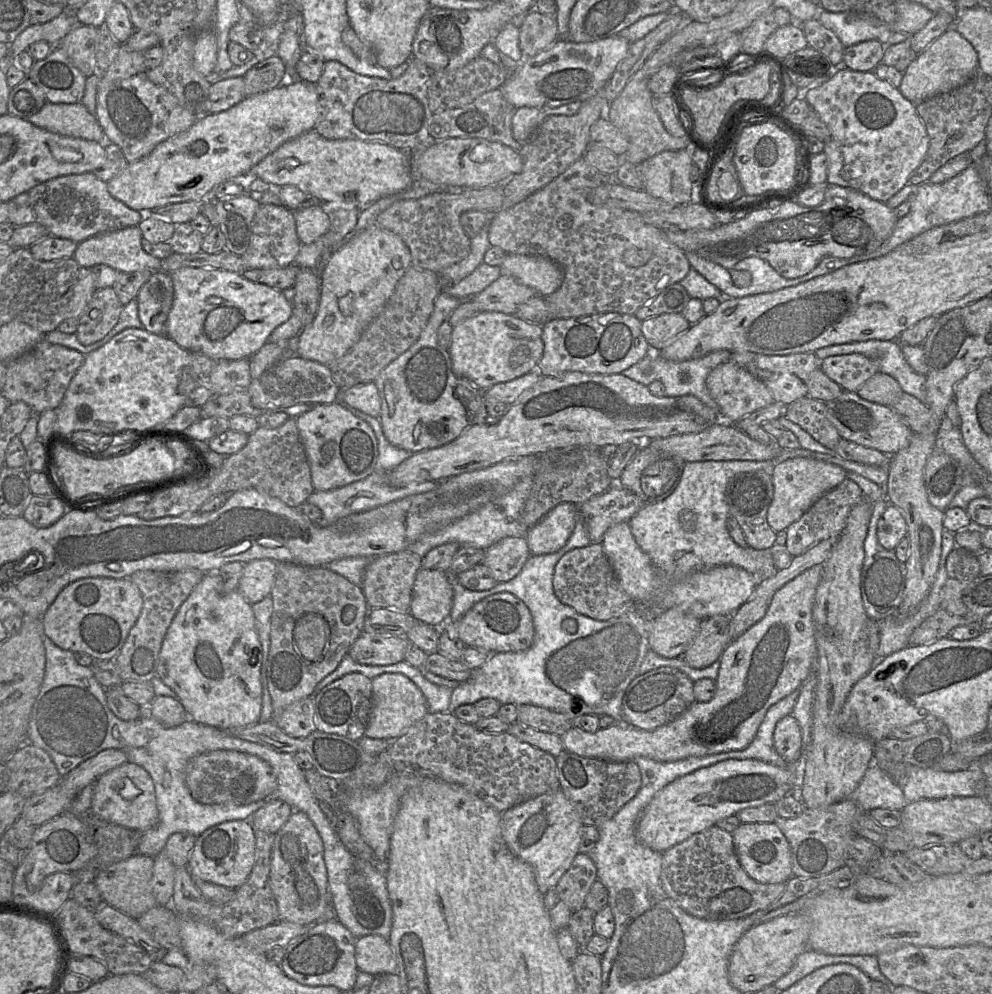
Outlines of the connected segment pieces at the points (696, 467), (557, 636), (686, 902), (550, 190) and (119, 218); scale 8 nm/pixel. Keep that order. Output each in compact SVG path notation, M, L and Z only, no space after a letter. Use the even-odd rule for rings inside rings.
M785 416L777 420L786 430L797 437L800 448L781 449L775 458L764 461L686 462L673 492L662 501L644 504L630 519L629 524L637 544L650 557L654 565L667 576L683 579L697 571L728 565L742 568L755 577L758 582L762 582L791 564L793 556L788 552L786 546L775 544L770 549L756 550L751 547L743 548L731 538L727 529L727 519L730 517L730 513L726 492L728 484L736 475L753 471L765 471L772 475L774 467L783 461L797 457L812 458L845 469L847 477L859 485L865 498L871 503L887 499L889 466L876 467L844 460L834 450L820 444Z
M578 518L573 533L562 549L552 554L531 555L516 577L510 581L498 583L489 590L468 590L459 583L456 574L450 574L449 572L449 580L453 587L454 597L448 623L459 621L476 603L486 597L497 593L508 592L523 601L532 615L535 635L533 644L529 649L519 652L491 653L490 658L483 665L472 670L468 680L460 683L454 689L431 683L425 678L422 670L411 666L405 661L386 666L370 666L356 663L347 654L338 667L316 685L313 696L316 696L322 689L335 680L350 673L361 673L371 680L385 673L400 673L408 677L421 690L427 700L429 713L453 713L453 711L461 705L473 705L481 699L493 698L502 705L535 705L574 718L580 718L588 714L598 717L608 715L613 717L617 724L625 724L622 700L630 683L636 677L647 673L641 673L640 666L646 654L651 651L649 645L651 622L656 615L662 611L647 609L646 606L638 605L635 602L634 610L610 620L598 621L580 614L574 608L563 604L554 593L553 576L555 566L568 552L576 548L587 547L590 544L591 541L585 523L581 518ZM568 618L576 620L578 626L576 633L569 634L562 629L562 622Z
M717 826L696 833L662 853L661 883L665 893L685 912L710 921L744 918L768 907L786 889L786 882L764 884L751 878L738 859L732 834Z
M581 157L557 178L525 200L509 209L489 215L488 240L491 246L499 247L507 254L547 257L563 268L564 279L561 286L554 293L544 297L554 319L577 318L605 312L634 315L665 288L684 279L692 268L685 252L668 239L665 231L645 223L640 213L594 205L587 200L587 191L613 182L611 177L614 176L599 172ZM632 248L652 253L646 265L632 268L623 262L623 253Z
M92 172L59 176L8 201L8 222L14 227L40 224L50 235L80 243L90 237L138 226L145 214L114 198L107 183Z

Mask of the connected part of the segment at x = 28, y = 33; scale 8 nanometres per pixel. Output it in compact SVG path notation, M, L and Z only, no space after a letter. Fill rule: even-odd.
M64 10L58 17L38 25L28 26L10 45L9 62L15 63L15 57L28 49L28 47L39 41L57 45L71 30L81 25L76 19L76 14Z

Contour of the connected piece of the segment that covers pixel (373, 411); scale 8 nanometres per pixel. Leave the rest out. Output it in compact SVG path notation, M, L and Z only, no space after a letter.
M374 382L342 390L339 400L345 406L350 406L372 417L379 418L381 414L381 399Z

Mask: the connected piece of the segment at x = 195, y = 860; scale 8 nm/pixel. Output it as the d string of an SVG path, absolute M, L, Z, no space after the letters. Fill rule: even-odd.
M234 820L213 826L196 838L188 868L194 878L235 890L247 881L255 861L256 838L252 824Z

